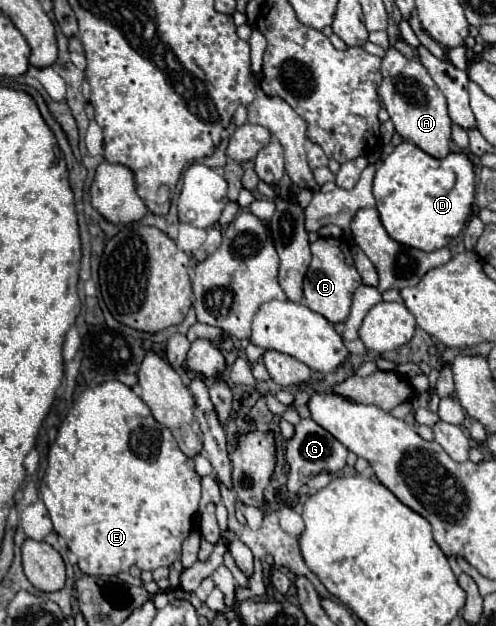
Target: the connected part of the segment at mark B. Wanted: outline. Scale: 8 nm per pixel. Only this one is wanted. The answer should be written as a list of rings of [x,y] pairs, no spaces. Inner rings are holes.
[[[320,237],[316,243],[310,247],[312,251],[312,263],[308,267],[308,273],[304,277],[304,299],[306,305],[326,317],[330,323],[344,323],[350,313],[352,305],[352,295],[354,291],[362,285],[362,279],[354,267],[350,247],[346,241],[336,239],[336,237]]]

